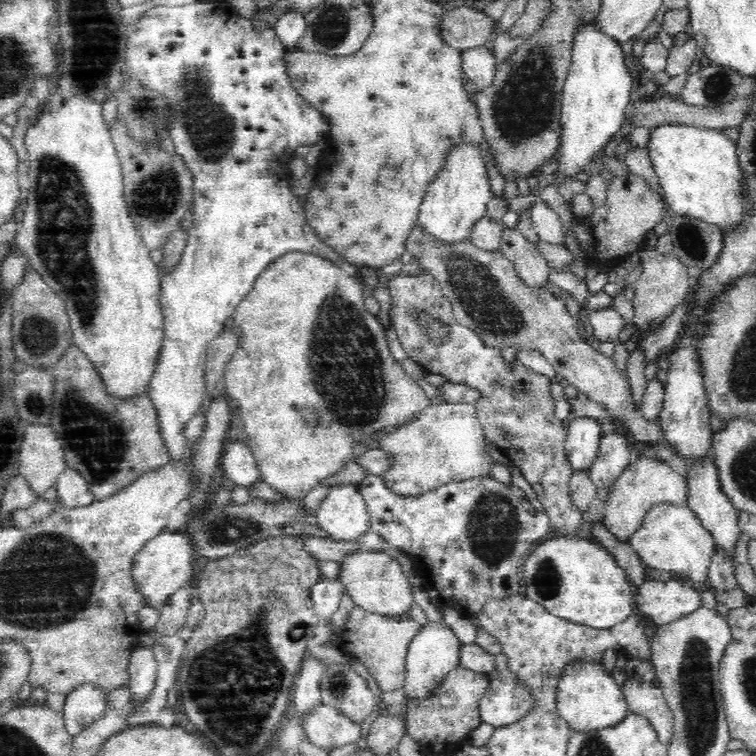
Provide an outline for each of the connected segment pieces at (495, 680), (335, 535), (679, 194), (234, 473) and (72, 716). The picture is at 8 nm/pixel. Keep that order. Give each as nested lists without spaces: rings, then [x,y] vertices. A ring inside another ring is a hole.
[[[512,668],[490,671],[489,684],[479,704],[482,722],[496,729],[520,723],[525,716],[537,711],[537,693]]]
[[[340,482],[336,486],[331,486],[321,501],[320,508],[313,515],[312,522],[327,532],[332,540],[354,541],[354,538],[358,538],[358,534],[366,531],[367,526],[366,503],[357,489],[357,484]]]
[[[667,121],[651,128],[646,148],[652,168],[658,176],[659,191],[670,213],[690,214],[706,222],[715,222],[721,228],[726,228],[726,224],[737,219],[738,163],[734,142],[722,130]]]
[[[245,438],[234,440],[223,449],[219,466],[232,482],[248,486],[254,480],[258,480],[256,461],[254,461],[254,455],[247,446]]]
[[[82,682],[66,693],[63,713],[70,734],[78,734],[106,716],[112,709],[109,692],[110,690],[105,690],[95,682]]]

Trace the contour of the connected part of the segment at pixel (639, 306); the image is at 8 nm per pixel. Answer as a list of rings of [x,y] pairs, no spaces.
[[[641,248],[638,253],[642,257],[643,269],[633,286],[634,298],[630,302],[634,310],[634,327],[640,332],[654,324],[654,320],[668,318],[678,306],[683,305],[688,298],[690,282],[686,266],[672,252],[658,254],[656,250],[646,251],[646,249]]]

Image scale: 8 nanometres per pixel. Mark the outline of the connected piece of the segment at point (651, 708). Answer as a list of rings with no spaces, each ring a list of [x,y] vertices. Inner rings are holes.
[[[628,676],[621,685],[629,710],[642,713],[653,724],[659,739],[666,745],[674,734],[675,714],[663,690],[653,681]]]

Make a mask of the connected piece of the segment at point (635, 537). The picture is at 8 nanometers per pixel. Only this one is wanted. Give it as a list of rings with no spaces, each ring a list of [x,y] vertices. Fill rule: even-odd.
[[[656,500],[654,504],[650,504],[646,514],[642,516],[642,522],[628,541],[646,567],[667,570],[694,583],[708,580],[707,572],[715,540],[697,513],[687,504]]]

